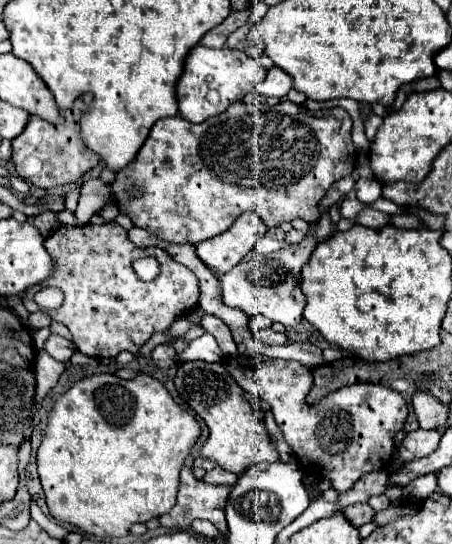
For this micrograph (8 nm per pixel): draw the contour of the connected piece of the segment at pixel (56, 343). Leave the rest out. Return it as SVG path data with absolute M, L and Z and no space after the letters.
M50 335L50 339L44 345L44 351L48 351L54 359L58 361L68 361L74 355L74 343L60 337L60 335Z

